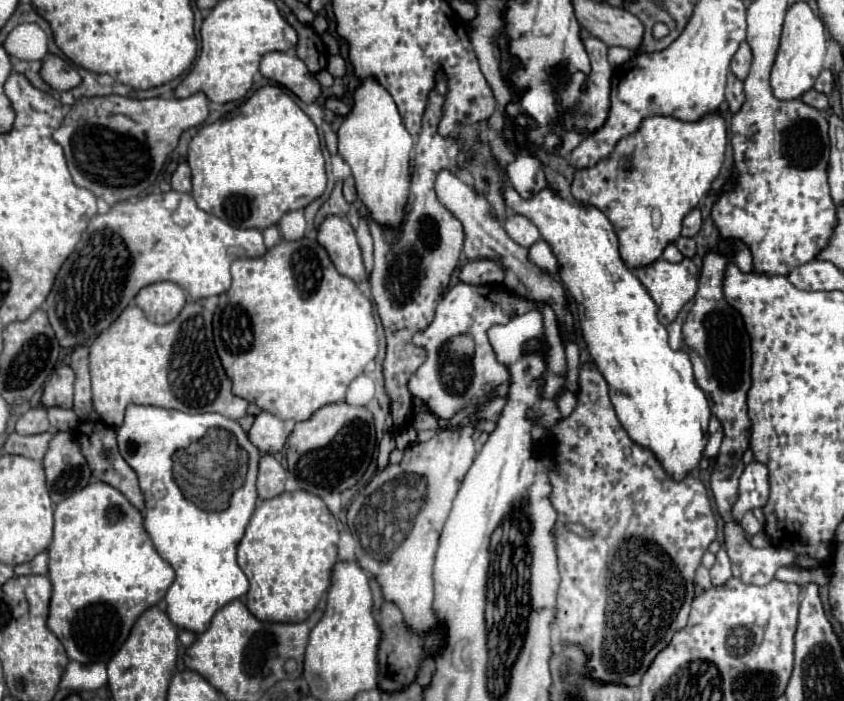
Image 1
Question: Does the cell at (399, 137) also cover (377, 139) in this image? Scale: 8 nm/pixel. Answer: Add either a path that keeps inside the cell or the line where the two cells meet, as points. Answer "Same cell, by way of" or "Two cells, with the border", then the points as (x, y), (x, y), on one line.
Same cell, by way of (393, 139)

